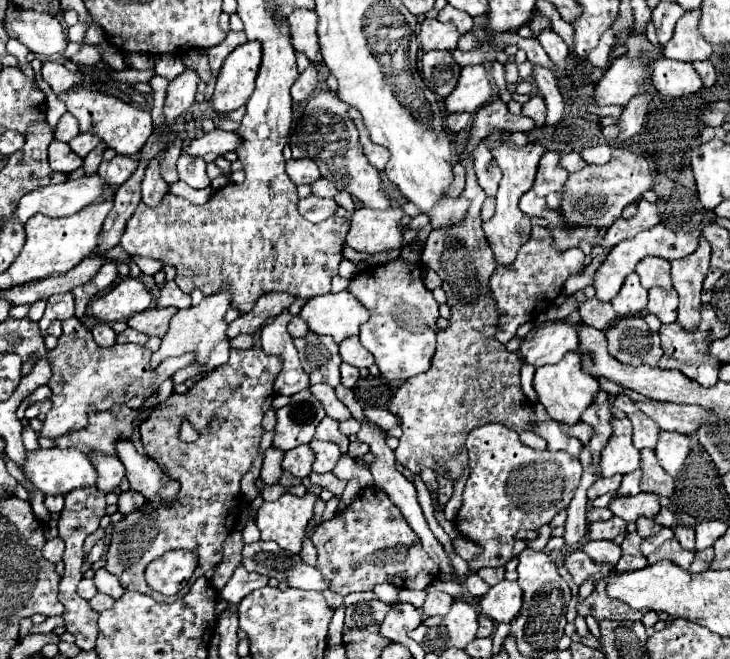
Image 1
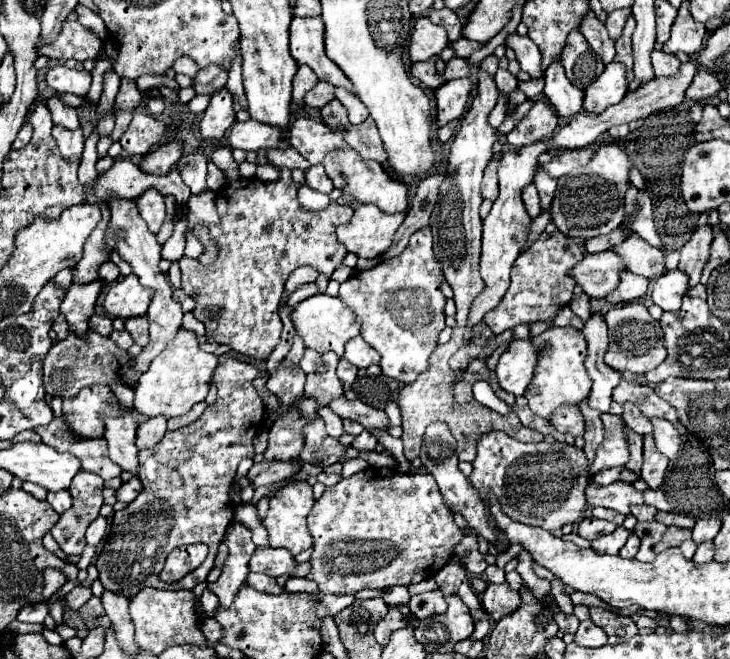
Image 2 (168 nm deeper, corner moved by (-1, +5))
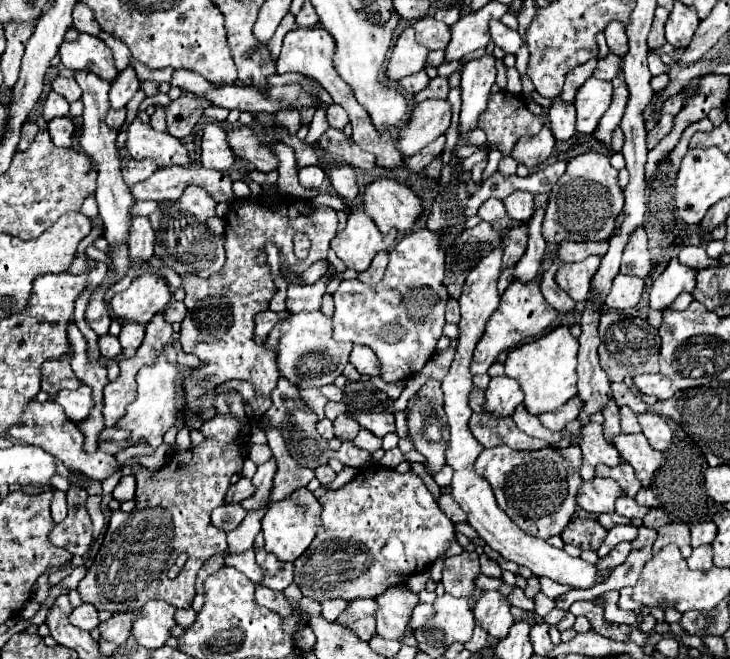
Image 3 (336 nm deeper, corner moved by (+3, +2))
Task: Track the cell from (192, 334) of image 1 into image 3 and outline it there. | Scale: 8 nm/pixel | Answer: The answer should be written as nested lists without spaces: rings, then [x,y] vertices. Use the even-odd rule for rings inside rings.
[[[161,352],[161,358],[149,366],[149,368],[141,368],[137,374],[137,398],[129,404],[125,416],[117,422],[119,428],[129,430],[129,438],[123,442],[113,442],[113,440],[103,440],[99,444],[99,450],[105,454],[117,454],[123,448],[135,446],[139,442],[147,442],[151,448],[157,448],[159,444],[163,444],[163,434],[175,424],[177,420],[177,388],[179,388],[179,364],[171,364],[167,362],[165,354]]]

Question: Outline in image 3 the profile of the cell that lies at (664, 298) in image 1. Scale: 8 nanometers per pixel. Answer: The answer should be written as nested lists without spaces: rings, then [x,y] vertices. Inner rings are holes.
[[[675,258],[669,260],[665,272],[653,282],[649,292],[649,306],[655,310],[665,310],[681,292],[691,292],[697,284],[697,270],[681,264]]]

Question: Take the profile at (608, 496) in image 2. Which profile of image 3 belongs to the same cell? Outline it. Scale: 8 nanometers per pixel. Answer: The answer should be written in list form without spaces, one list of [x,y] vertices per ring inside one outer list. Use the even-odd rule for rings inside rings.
[[[593,478],[579,486],[577,506],[589,514],[615,512],[615,500],[621,494],[617,482],[611,482],[609,478]]]

